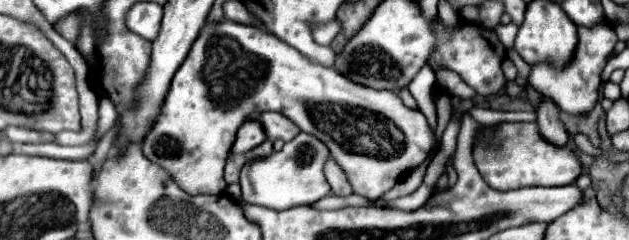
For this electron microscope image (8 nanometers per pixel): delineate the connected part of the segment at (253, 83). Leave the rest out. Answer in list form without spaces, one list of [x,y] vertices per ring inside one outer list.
[[[208,20],[200,30],[190,54],[176,70],[170,90],[160,106],[160,112],[142,140],[142,152],[148,160],[160,164],[170,172],[178,186],[190,194],[218,194],[226,188],[222,168],[226,164],[230,144],[250,112],[280,112],[290,118],[302,132],[318,136],[332,152],[338,166],[346,172],[356,194],[376,200],[386,194],[404,174],[416,170],[430,152],[438,148],[438,138],[434,136],[426,116],[420,110],[410,110],[402,104],[398,94],[388,90],[374,90],[358,86],[340,72],[328,66],[320,66],[302,56],[296,48],[276,38],[266,28],[246,26],[230,20],[212,22]]]

